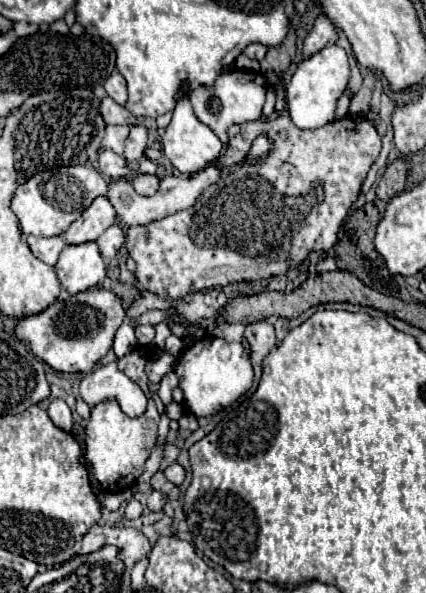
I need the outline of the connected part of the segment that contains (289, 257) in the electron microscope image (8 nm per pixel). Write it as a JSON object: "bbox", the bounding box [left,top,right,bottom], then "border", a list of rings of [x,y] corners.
{"bbox":[126,114,382,300],"border":[[[278,114],[270,120],[230,126],[230,144],[216,164],[226,166],[240,162],[248,154],[252,140],[262,132],[270,132],[270,138],[274,140],[274,152],[268,158],[260,160],[258,164],[246,164],[240,172],[216,182],[192,208],[146,226],[128,228],[126,248],[130,258],[136,262],[136,278],[148,292],[160,298],[180,300],[204,288],[224,288],[226,284],[234,282],[252,282],[280,276],[286,272],[270,272],[270,268],[294,268],[312,250],[330,250],[336,244],[340,224],[350,206],[356,202],[366,172],[378,158],[382,146],[380,136],[374,128],[358,128],[358,120],[350,116],[334,120],[332,124],[326,124],[318,130],[302,130],[296,128],[286,114]]]}

